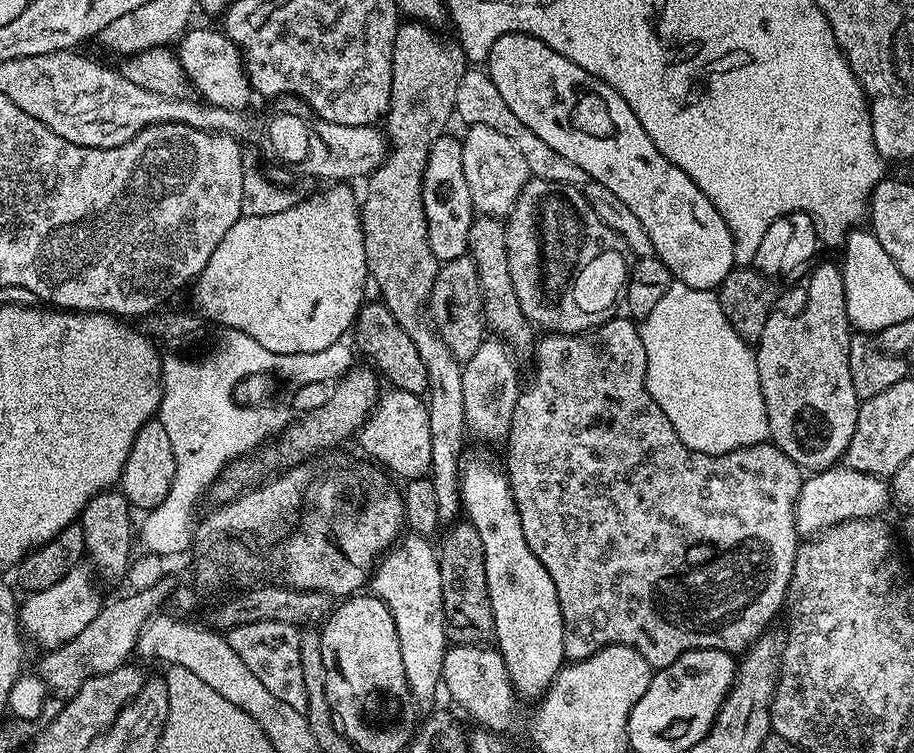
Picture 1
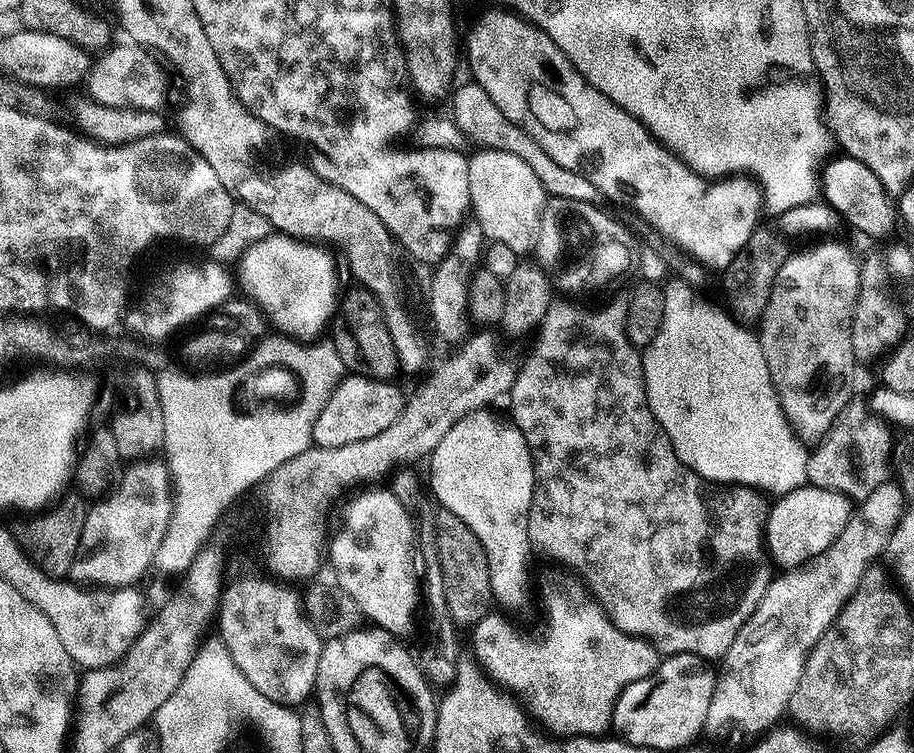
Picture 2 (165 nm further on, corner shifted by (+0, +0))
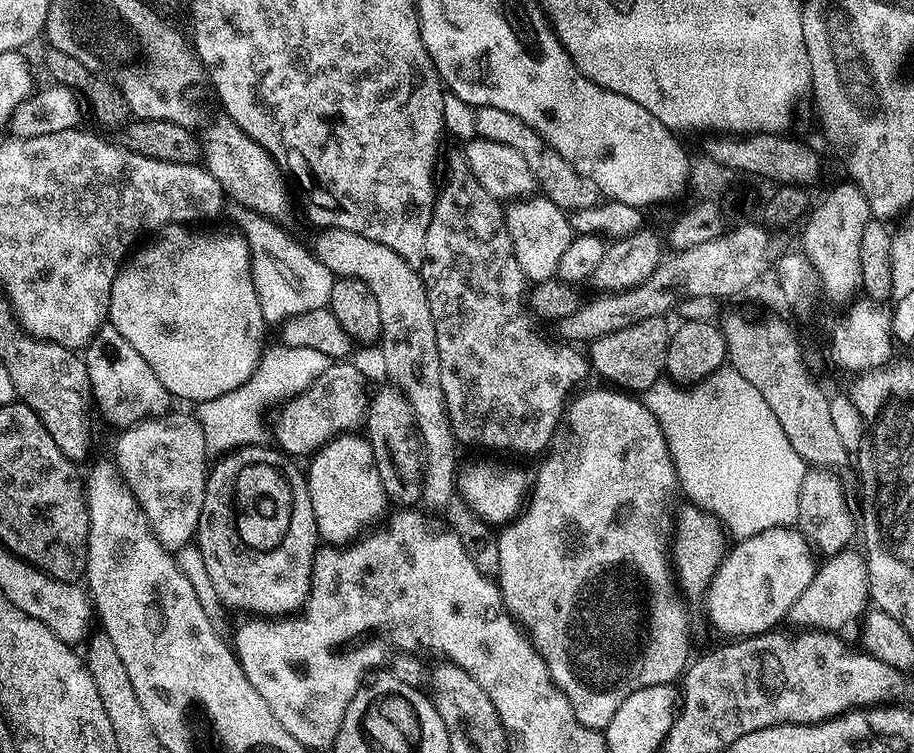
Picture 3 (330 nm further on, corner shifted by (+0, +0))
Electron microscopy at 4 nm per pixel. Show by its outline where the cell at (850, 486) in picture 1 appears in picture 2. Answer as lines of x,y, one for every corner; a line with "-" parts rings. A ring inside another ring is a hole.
809,484
789,492
785,497
781,497
776,504
764,524
765,547
771,561
784,567
781,568
784,570
799,569
825,553
829,546
837,540
852,513
852,502
844,493
828,491
825,488

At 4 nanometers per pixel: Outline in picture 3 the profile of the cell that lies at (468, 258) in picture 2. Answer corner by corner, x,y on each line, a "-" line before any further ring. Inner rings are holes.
456,154
456,156
450,157
448,168
449,180
445,184
443,181
442,187
439,189
436,205
432,211
430,230
426,230
426,258
418,265
418,271
426,286
426,298
430,298
430,314
434,318
434,338
438,338
438,366
442,370
442,394
450,418
450,426
461,445
473,444
476,448
493,448
496,451
493,453
496,454
517,452
520,456
532,456
535,452
542,451
551,442
552,435
555,434
559,424
561,427
562,417
566,412
566,401
573,395
572,387
587,378
588,372
590,373
590,364
585,353
583,356
579,352
581,350
579,347
567,342
548,344
546,337
539,336
532,329
531,322
533,323
533,321
530,319
530,313
526,307
526,277
515,258
510,230
507,228
505,220
505,205
494,199
478,183
478,178
474,178
474,174
470,174
470,166
464,161
463,155

